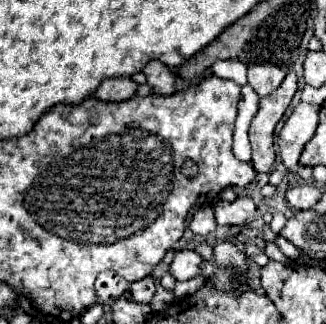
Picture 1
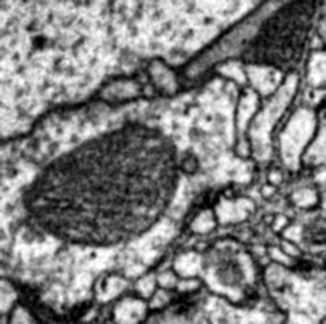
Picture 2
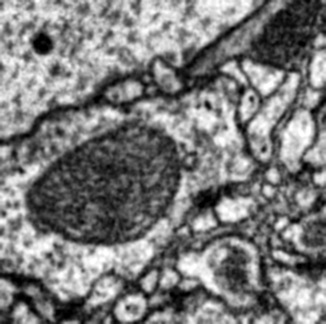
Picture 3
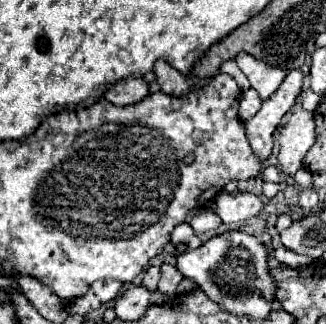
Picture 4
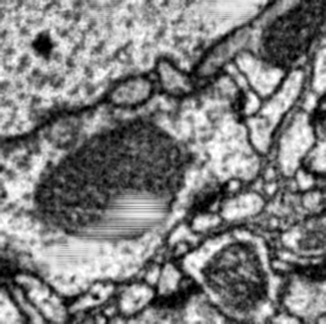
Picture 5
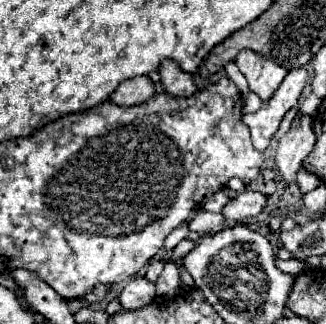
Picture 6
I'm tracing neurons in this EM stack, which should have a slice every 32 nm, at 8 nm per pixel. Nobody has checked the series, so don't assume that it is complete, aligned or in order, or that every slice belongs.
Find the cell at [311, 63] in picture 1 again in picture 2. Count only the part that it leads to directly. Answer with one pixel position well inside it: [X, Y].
[322, 68]

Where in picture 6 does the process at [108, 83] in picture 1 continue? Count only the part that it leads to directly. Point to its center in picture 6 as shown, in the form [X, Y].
[136, 91]

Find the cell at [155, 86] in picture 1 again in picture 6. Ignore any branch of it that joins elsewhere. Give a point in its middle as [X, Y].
[177, 83]

